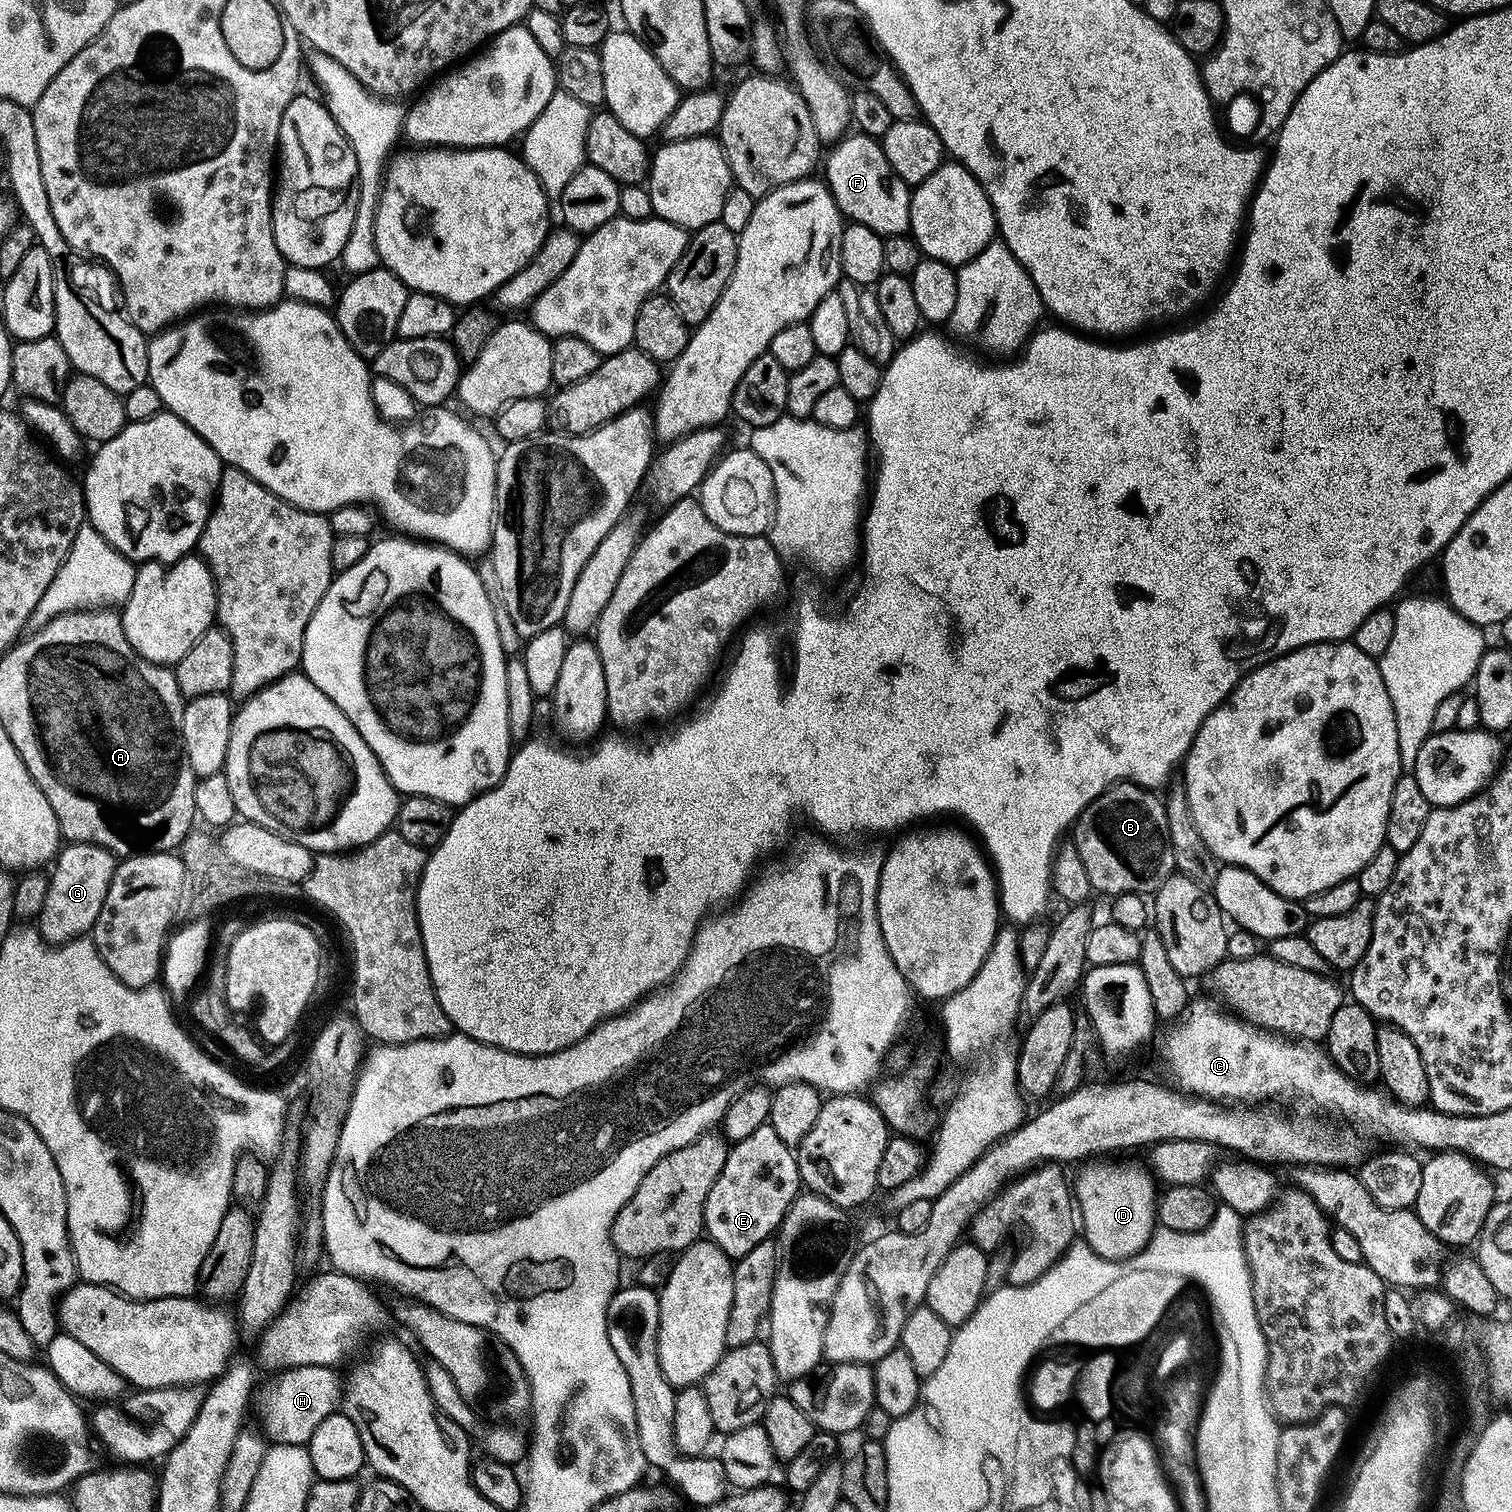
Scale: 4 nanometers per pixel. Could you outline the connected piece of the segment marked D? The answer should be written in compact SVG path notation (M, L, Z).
M1100 1162L1085 1163L1077 1180L1074 1180L1074 1198L1080 1219L1084 1242L1092 1248L1096 1256L1103 1260L1126 1260L1136 1256L1152 1239L1154 1229L1157 1227L1156 1201L1158 1197L1158 1184L1151 1171L1141 1166L1104 1166Z

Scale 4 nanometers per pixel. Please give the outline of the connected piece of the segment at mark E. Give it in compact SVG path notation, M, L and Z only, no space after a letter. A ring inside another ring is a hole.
M771 1124L758 1126L750 1138L737 1140L729 1147L726 1166L722 1166L718 1182L710 1186L710 1198L706 1198L704 1207L707 1239L715 1242L727 1256L739 1258L750 1254L754 1246L775 1233L801 1191L795 1151L774 1134Z

